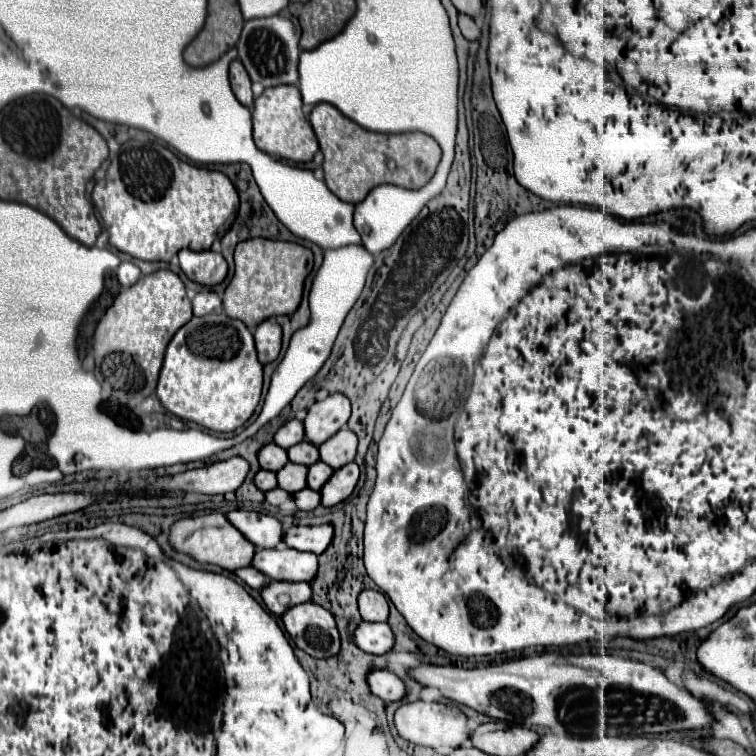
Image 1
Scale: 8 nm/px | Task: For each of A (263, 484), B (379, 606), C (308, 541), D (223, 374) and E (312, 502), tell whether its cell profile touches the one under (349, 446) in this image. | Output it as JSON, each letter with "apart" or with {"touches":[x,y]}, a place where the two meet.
{"A":"apart","B":"apart","C":"apart","D":"apart","E":"apart"}

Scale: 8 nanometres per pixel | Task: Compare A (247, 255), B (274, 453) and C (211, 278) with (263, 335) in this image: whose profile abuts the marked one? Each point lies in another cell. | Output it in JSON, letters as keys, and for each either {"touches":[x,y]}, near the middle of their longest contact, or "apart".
{"A":{"touches":[264,320]},"B":"apart","C":"apart"}

